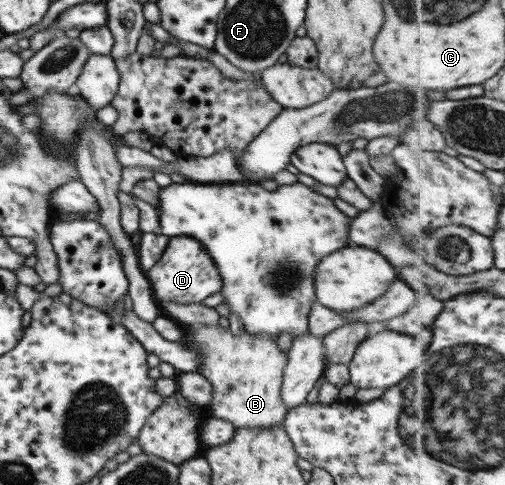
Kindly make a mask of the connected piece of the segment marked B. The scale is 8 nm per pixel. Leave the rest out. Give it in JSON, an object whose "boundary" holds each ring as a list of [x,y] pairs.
{"boundary":[[[190,324],[183,325],[184,338],[190,350],[198,352],[200,367],[198,372],[212,384],[212,402],[207,409],[212,412],[212,417],[230,421],[234,428],[276,428],[285,421],[287,408],[282,402],[280,392],[284,375],[284,366],[288,362],[288,351],[278,347],[278,337],[256,337],[244,331],[241,335],[233,335],[230,329],[218,325]]]}

